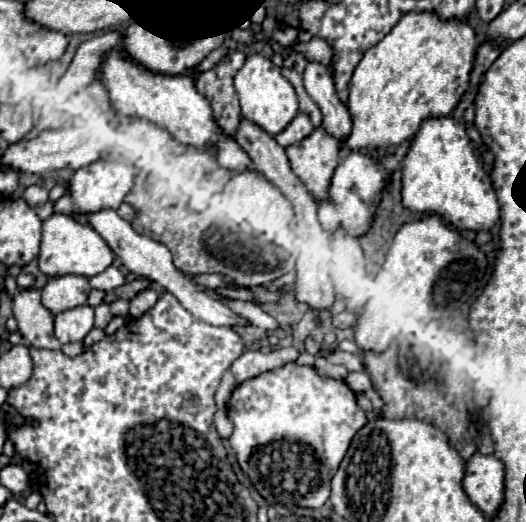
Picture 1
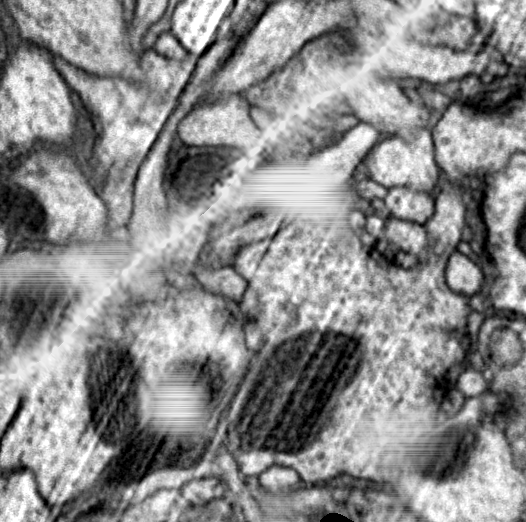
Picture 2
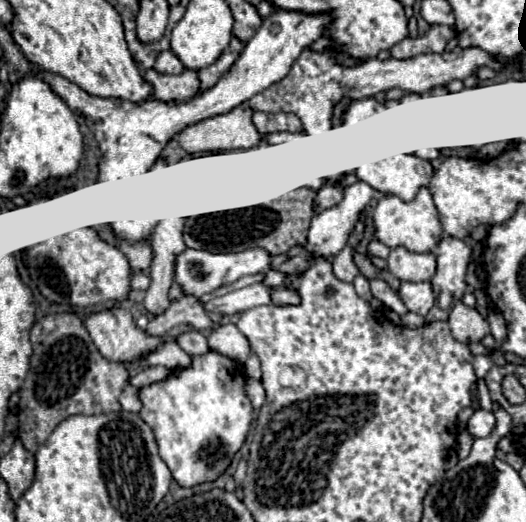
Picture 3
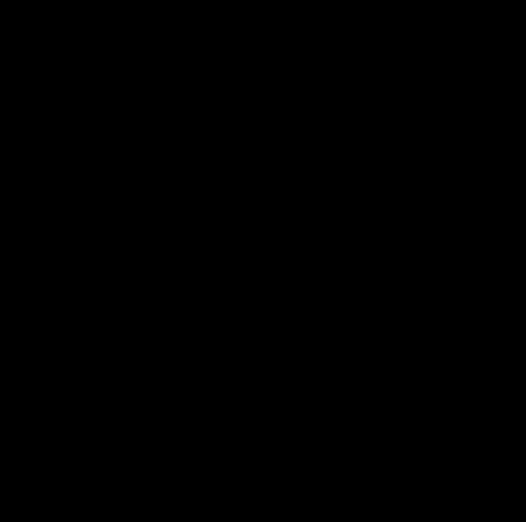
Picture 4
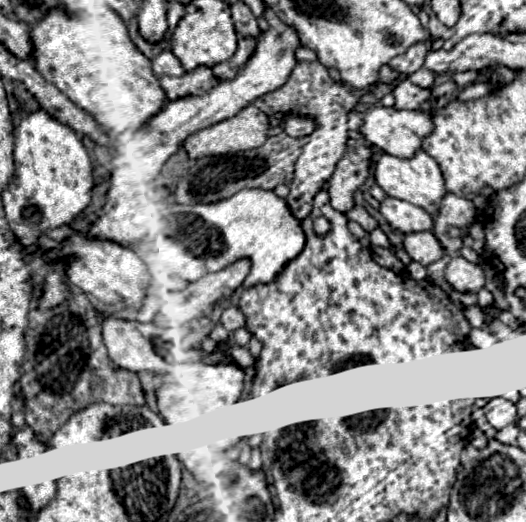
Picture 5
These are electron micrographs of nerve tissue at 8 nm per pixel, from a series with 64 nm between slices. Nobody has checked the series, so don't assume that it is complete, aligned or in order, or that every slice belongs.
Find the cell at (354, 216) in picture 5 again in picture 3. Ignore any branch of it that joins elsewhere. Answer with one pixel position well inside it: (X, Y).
(380, 290)

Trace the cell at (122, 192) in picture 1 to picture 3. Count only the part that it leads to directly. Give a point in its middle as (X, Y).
(384, 166)

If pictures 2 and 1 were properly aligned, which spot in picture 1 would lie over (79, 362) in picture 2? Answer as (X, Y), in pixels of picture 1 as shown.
(399, 444)

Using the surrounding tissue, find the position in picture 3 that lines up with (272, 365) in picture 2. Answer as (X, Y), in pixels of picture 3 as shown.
(282, 425)

